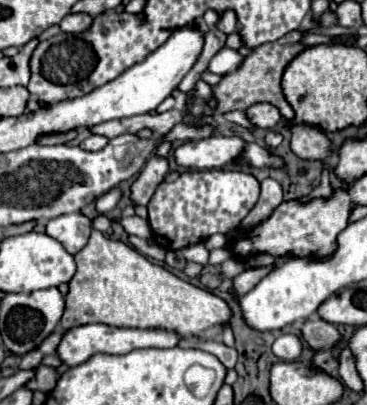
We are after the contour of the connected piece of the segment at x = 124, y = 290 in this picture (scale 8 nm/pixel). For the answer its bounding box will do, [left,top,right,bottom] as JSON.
[20,230,230,368]

